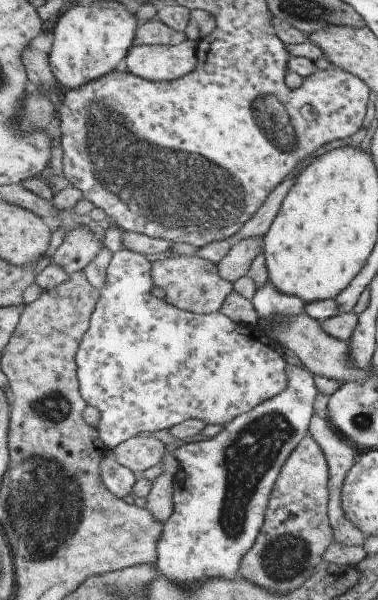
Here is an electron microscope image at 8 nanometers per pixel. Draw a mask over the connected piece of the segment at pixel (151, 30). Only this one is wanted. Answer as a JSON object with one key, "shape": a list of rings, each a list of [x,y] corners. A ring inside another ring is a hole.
{"shape":[[[153,17],[138,27],[138,33],[135,40],[135,46],[145,44],[159,45],[179,45],[189,39],[187,32],[178,32],[174,28],[163,23],[158,17]]]}

